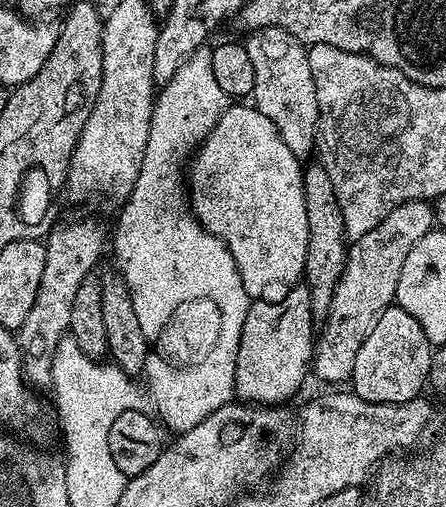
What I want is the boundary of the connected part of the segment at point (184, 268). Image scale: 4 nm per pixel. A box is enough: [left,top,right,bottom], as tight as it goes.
[112,45,252,435]

